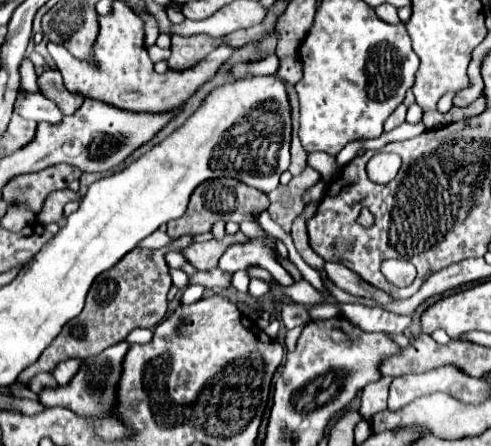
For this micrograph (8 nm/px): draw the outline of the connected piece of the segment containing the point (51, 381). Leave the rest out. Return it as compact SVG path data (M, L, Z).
M40 373L37 374L31 381L29 381L28 387L34 393L39 393L45 387L57 387L56 380L49 373Z

